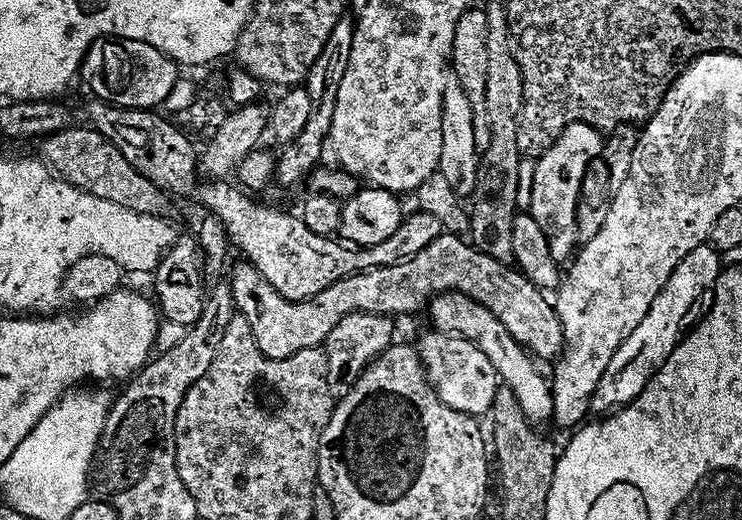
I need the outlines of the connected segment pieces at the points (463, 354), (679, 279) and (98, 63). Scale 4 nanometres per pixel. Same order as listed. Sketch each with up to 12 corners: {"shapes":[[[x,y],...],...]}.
{"shapes":[[[437,330],[418,343],[438,398],[487,417],[502,381],[474,342]],[[694,250],[594,390],[593,413],[633,404],[674,354],[721,253]],[[92,45],[82,80],[97,101],[156,110],[182,78],[163,48]]]}

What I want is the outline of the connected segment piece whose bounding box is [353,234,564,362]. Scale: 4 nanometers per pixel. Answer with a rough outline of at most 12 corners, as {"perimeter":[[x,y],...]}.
{"perimeter":[[459,235],[356,277],[356,312],[460,293],[537,361],[564,350],[553,301]]}

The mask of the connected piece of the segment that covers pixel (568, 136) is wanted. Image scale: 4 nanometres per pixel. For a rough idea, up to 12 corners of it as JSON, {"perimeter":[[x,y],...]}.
{"perimeter":[[564,128],[537,159],[528,212],[559,264],[579,243],[577,202],[599,129]]}

